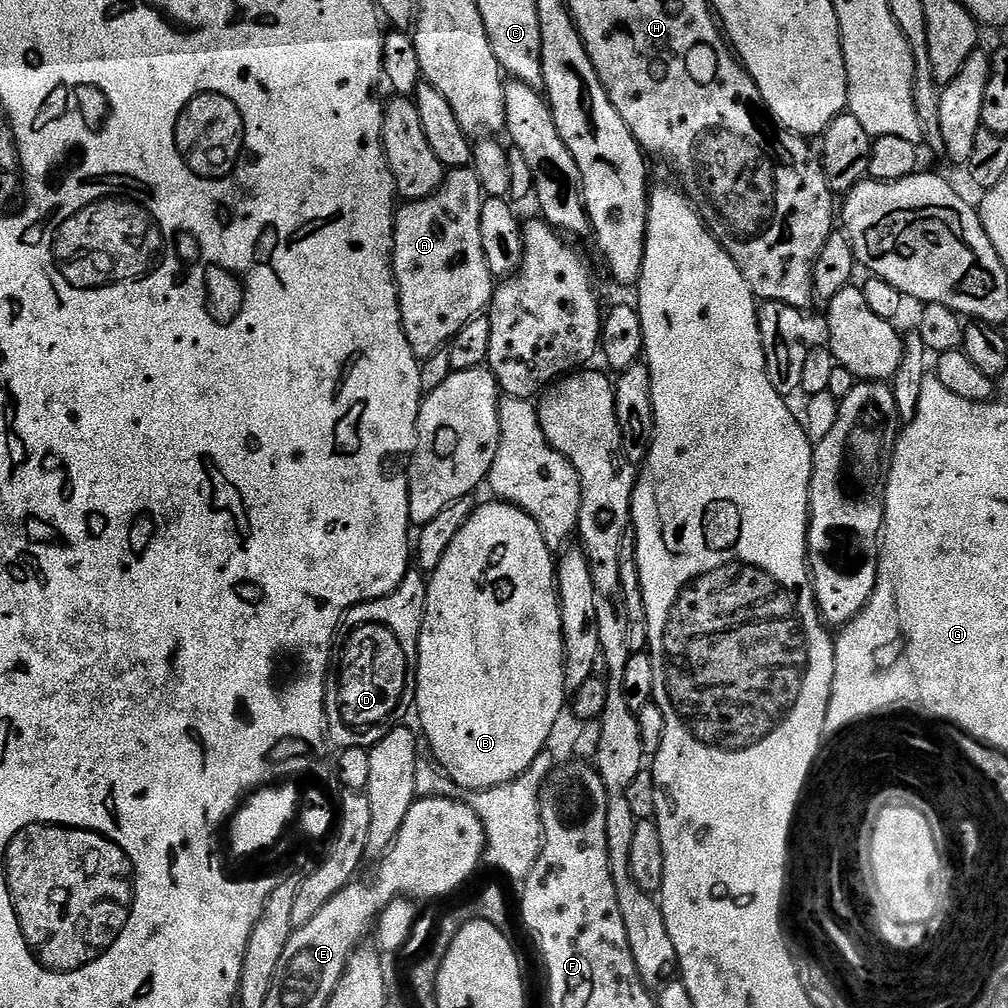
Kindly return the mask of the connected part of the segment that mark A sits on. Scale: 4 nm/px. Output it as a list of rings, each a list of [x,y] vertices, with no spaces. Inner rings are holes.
[[[469,166],[451,169],[445,175],[444,185],[434,194],[421,200],[409,200],[397,207],[392,235],[392,278],[398,290],[402,330],[406,334],[406,342],[410,342],[410,350],[414,350],[418,358],[445,351],[458,330],[481,315],[492,303],[494,277],[486,266],[480,226],[485,199],[476,169]]]

